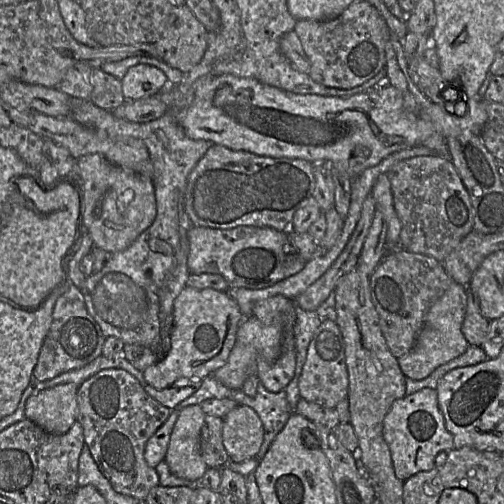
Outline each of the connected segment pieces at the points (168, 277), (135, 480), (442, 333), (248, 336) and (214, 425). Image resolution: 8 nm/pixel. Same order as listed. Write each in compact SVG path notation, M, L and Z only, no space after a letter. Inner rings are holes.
M71 97L70 118L79 124L106 132L112 137L132 137L145 143L153 164L152 180L155 187L157 214L153 223L144 230L136 240L125 250L112 254L111 260L99 272L87 276L83 293L89 314L98 323L105 337L116 337L124 344L141 345L153 350L159 357L163 357L171 347L171 329L173 326L174 301L186 287L190 276L187 265L189 243L187 230L180 226L180 204L184 198L187 178L197 162L213 145L210 141L189 138L173 112L167 112L162 117L146 123L130 122L116 118L111 111L104 110L90 100Z
M123 369L99 371L81 385L77 392L78 410L76 420L83 428L84 442L99 470L118 493L143 501L149 491L159 485L155 468L148 466L144 459L144 448L148 439L165 423L171 409L161 405L149 396L139 381Z
M452 281L446 292L430 307L424 325L414 347L406 355L397 359L405 378L422 380L436 368L463 354L469 346L462 333L462 323L467 305L467 286Z
M253 316L244 319L236 332L235 344L224 366L212 375L230 389L242 389L245 380L257 373L259 361L272 362L280 353L281 330L274 326L267 326Z
M205 416L200 434L200 452L208 467L220 469L230 461L222 442L222 427L222 418Z

